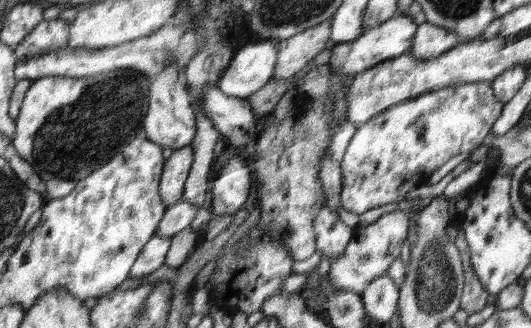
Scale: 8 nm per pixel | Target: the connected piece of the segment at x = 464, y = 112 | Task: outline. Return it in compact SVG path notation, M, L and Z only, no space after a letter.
M479 81L441 88L406 99L386 108L369 122L357 127L341 161L342 194L340 200L345 210L363 214L369 208L389 202L401 202L411 186L417 182L425 185L429 176L457 154L469 154L481 146L485 136L502 114L503 103L495 100L492 81Z

